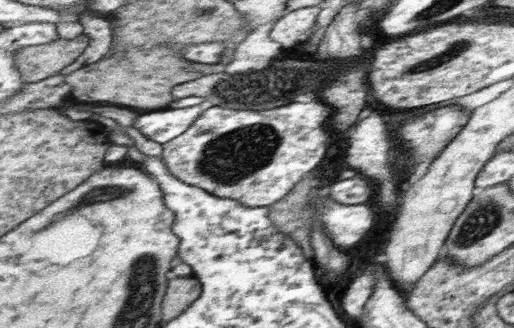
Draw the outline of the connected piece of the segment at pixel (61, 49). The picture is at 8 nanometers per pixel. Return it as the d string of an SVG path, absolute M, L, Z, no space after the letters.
M82 34L72 40L58 39L46 45L30 46L18 55L18 68L29 83L55 76L68 65L76 63L90 45L90 37Z

